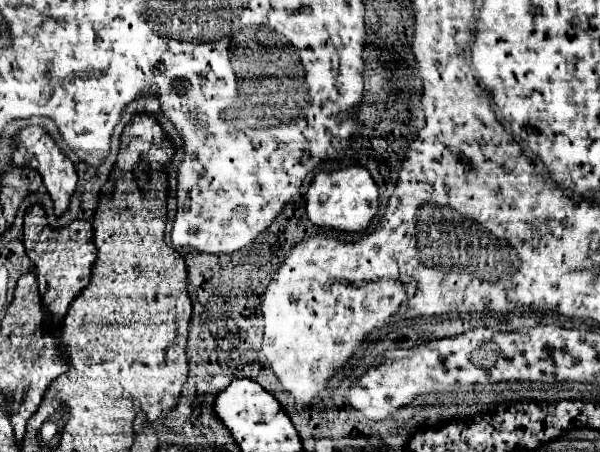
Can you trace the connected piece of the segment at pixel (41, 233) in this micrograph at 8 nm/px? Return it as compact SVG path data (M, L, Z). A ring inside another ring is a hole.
M32 205L24 215L24 245L26 253L36 269L42 303L50 313L54 313L54 321L62 321L68 311L70 301L90 283L92 267L98 255L94 245L94 231L90 221L74 219L62 229L52 229L46 219L46 211L42 205Z

